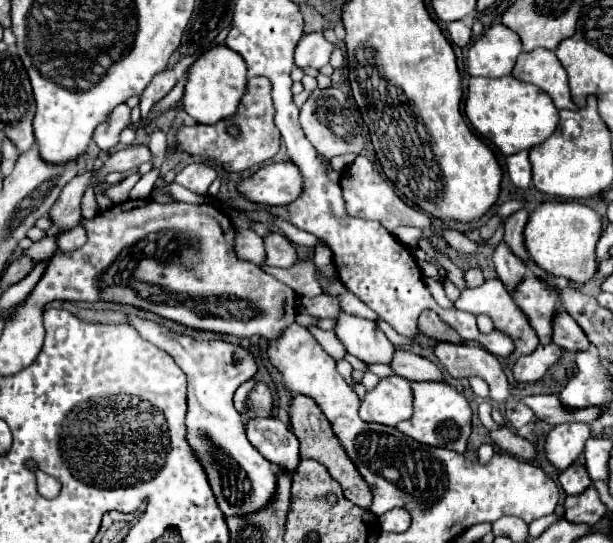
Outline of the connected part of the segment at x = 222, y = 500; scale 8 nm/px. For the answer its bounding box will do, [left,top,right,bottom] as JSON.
[128,316,276,516]

